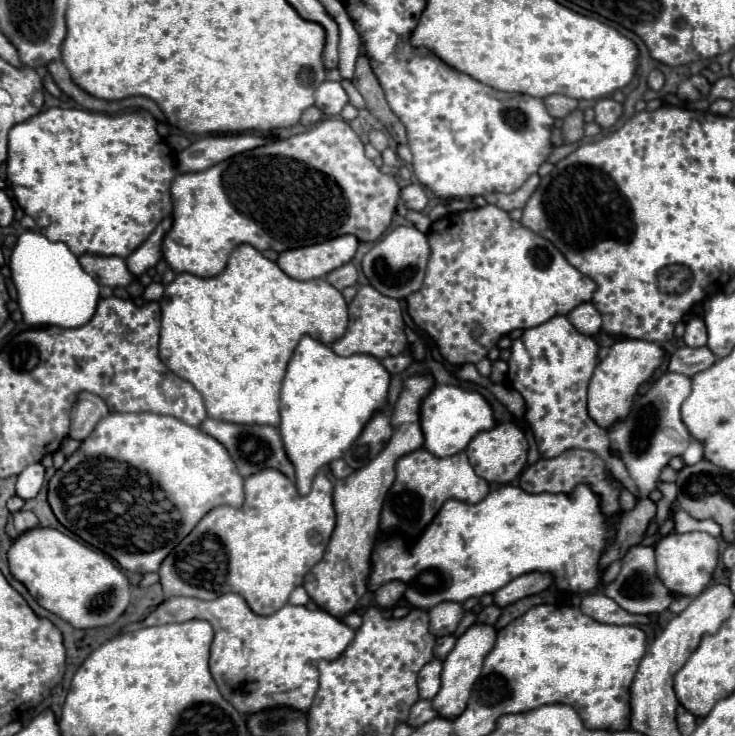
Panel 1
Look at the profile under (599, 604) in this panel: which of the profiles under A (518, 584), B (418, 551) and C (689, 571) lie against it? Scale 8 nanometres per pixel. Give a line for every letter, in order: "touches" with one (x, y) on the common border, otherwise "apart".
A: apart
B: touches (589, 592)
C: apart

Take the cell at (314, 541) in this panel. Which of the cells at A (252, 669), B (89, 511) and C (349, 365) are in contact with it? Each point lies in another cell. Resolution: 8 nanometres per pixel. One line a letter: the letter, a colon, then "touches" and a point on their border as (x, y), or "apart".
A: touches (226, 593)
B: touches (203, 517)
C: touches (310, 487)

